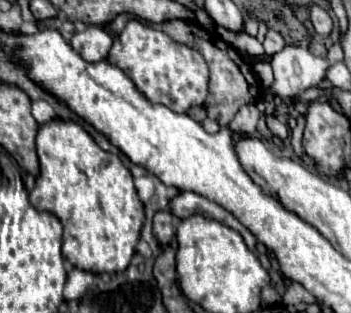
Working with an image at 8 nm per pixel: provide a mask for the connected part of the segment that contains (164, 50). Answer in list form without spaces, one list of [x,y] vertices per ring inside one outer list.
[[[136,19],[114,39],[108,63],[124,71],[132,83],[152,103],[162,103],[176,113],[184,113],[194,105],[202,105],[208,93],[208,65],[202,55],[186,45],[172,41],[164,31],[152,29]]]

